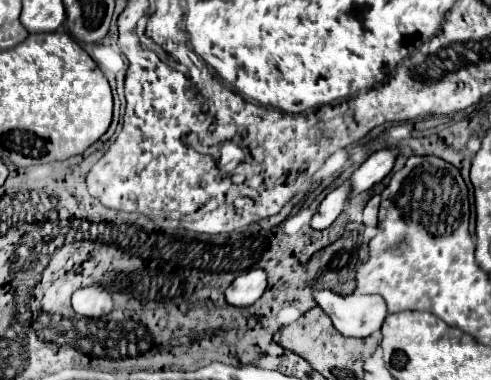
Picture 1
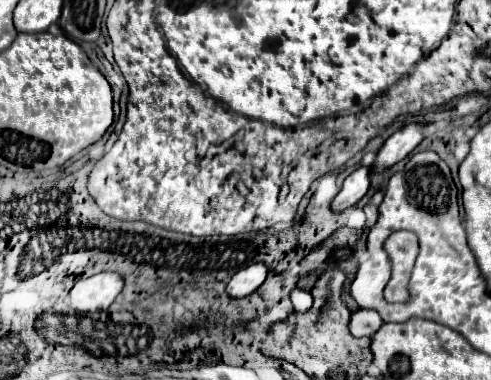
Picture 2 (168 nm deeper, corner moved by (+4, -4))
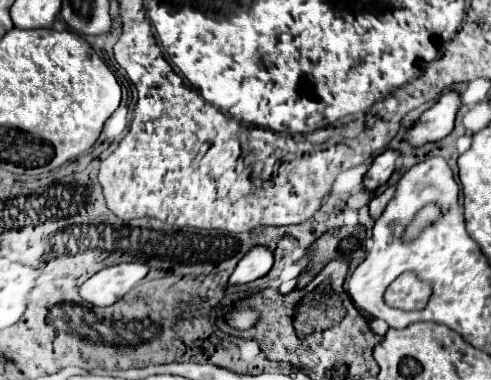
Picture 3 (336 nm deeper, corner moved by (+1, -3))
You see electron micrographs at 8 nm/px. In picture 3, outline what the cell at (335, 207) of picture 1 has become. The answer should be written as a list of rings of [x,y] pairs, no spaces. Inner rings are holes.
[[[385,149],[381,155],[377,155],[371,163],[371,167],[367,169],[367,173],[363,175],[363,187],[367,191],[375,191],[379,185],[383,185],[391,173],[395,171],[395,159],[399,157],[397,151],[393,149]]]

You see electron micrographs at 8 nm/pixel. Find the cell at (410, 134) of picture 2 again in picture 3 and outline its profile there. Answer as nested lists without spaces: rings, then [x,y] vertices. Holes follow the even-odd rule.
[[[445,93],[431,109],[427,109],[421,119],[409,129],[407,141],[411,147],[423,147],[425,143],[433,143],[443,139],[453,131],[453,121],[459,111],[461,97],[457,93]]]

